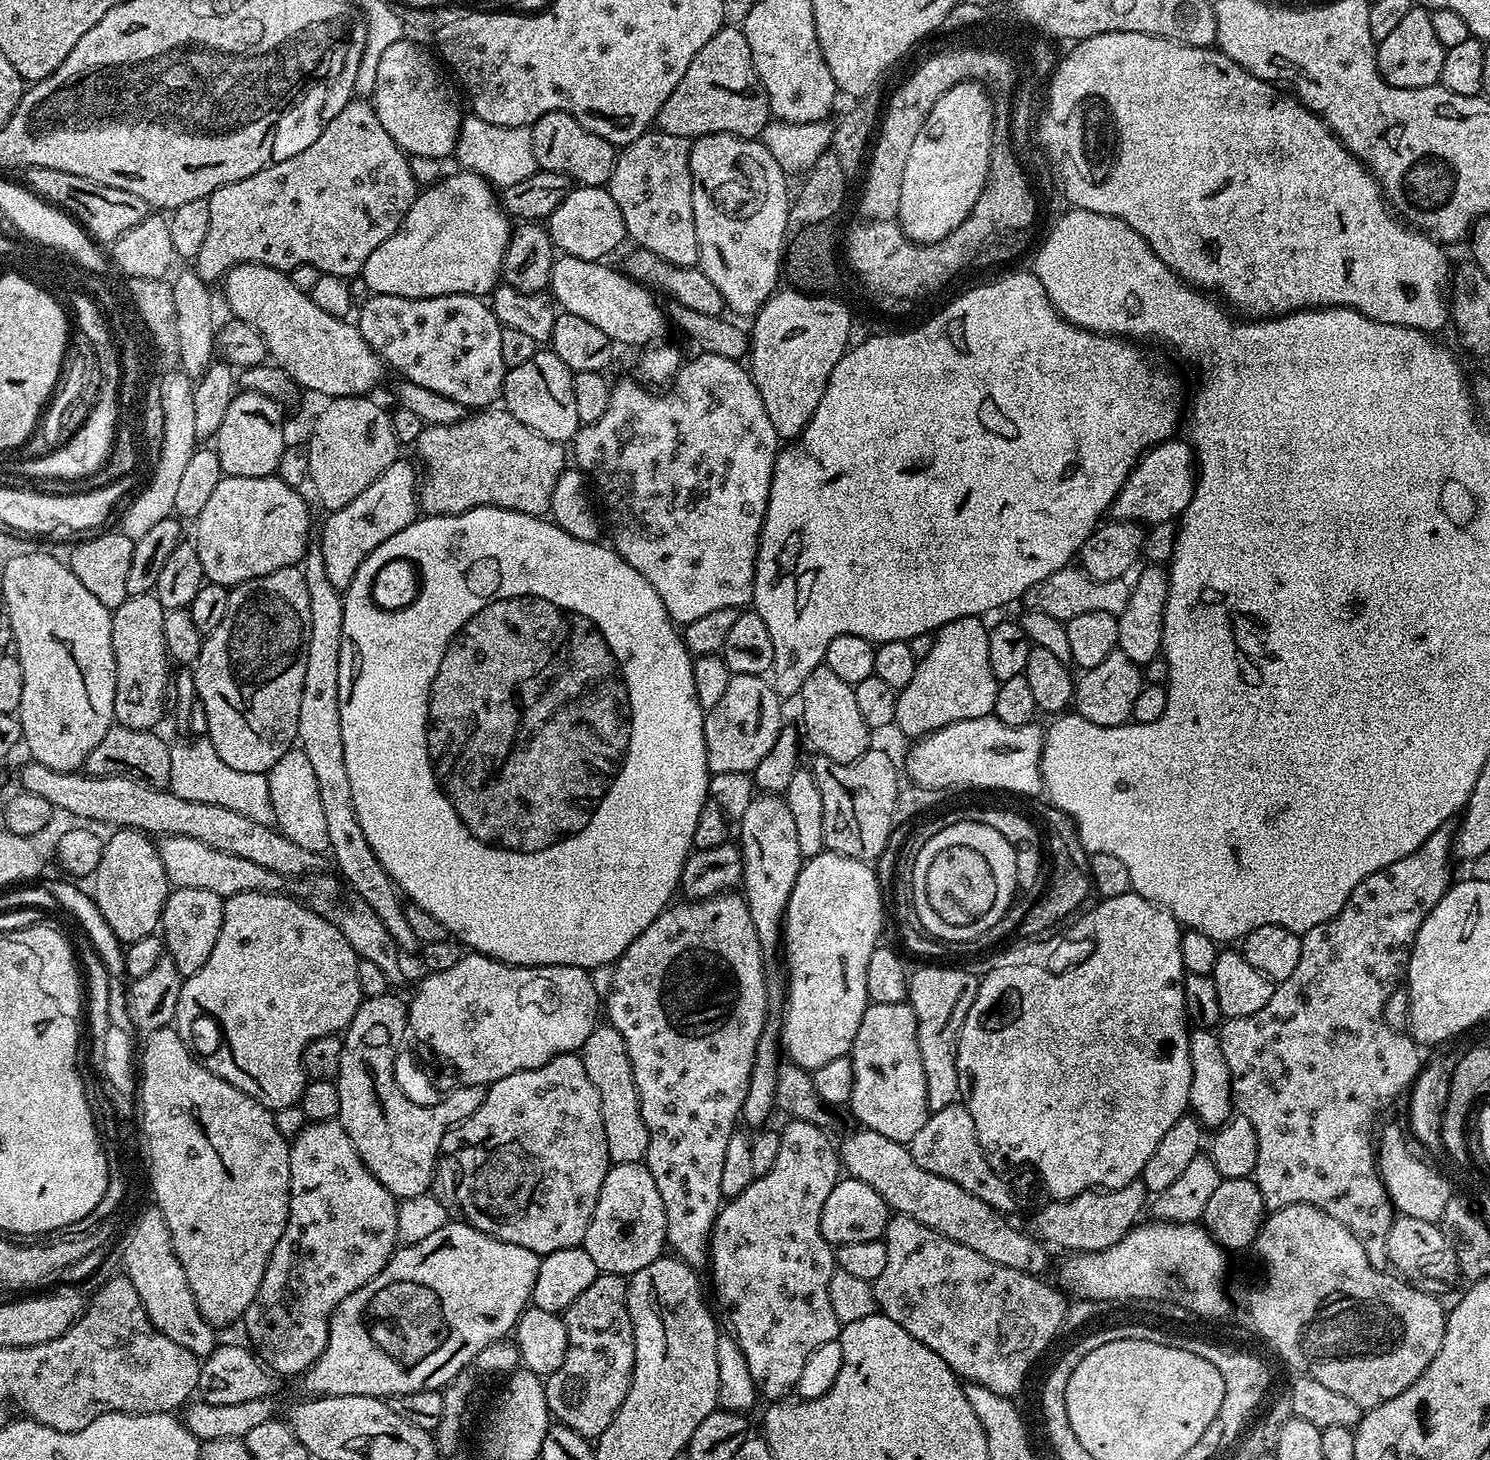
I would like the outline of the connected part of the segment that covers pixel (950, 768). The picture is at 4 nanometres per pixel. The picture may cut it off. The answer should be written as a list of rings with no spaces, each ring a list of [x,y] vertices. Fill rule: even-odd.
[[[996,716],[970,718],[962,722],[947,724],[930,736],[917,739],[908,752],[902,768],[908,771],[907,778],[913,785],[930,789],[948,790],[948,788],[1001,788],[1004,792],[1021,792],[1032,796],[1042,788],[1040,778],[1040,759],[1044,749],[1045,729],[1033,722],[1026,726],[1006,726]]]

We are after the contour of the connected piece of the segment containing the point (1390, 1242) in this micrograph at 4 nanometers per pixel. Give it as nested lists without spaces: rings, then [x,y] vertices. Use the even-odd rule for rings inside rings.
[[[1397,1215],[1390,1226],[1390,1234],[1386,1237],[1386,1254],[1389,1265],[1403,1279],[1434,1297],[1445,1294],[1461,1283],[1458,1258],[1454,1258],[1454,1246],[1450,1246],[1439,1223]]]

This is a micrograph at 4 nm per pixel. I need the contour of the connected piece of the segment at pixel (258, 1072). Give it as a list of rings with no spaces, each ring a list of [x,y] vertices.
[[[243,892],[227,897],[224,901],[224,917],[222,918],[222,930],[218,930],[218,942],[214,942],[214,950],[210,950],[210,958],[194,975],[187,977],[182,986],[182,994],[178,994],[178,1028],[185,1040],[188,1041],[193,1053],[200,1054],[204,1048],[204,1039],[208,1032],[217,1036],[220,1041],[216,1048],[209,1050],[202,1056],[203,1063],[218,1078],[233,1084],[238,1090],[250,1094],[258,1103],[269,1110],[294,1106],[300,1103],[304,1087],[308,1085],[308,1073],[304,1071],[304,1051],[314,1038],[334,1036],[343,1033],[348,1023],[354,1018],[354,1014],[360,1009],[361,995],[358,986],[358,962],[360,957],[342,938],[342,930],[334,926],[326,918],[318,915],[313,908],[296,899],[291,894],[279,892]]]

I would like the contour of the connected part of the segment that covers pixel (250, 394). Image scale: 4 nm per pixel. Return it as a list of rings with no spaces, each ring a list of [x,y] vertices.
[[[240,390],[235,393],[214,435],[218,462],[222,462],[225,476],[258,478],[271,476],[277,471],[286,447],[284,412],[280,404],[259,390]]]

